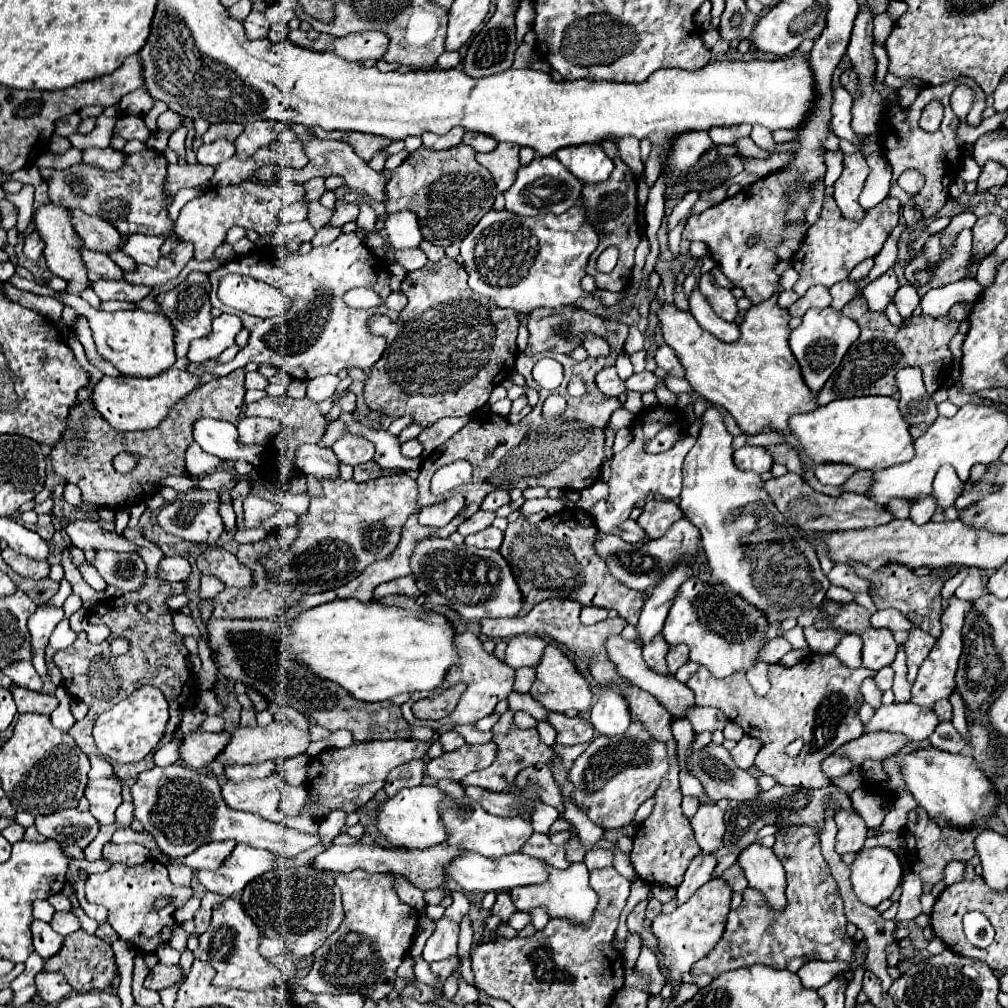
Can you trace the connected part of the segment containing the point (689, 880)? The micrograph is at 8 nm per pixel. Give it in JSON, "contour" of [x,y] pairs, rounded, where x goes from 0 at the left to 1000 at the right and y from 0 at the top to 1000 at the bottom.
{"contour":[[[693,846],[686,854],[686,858],[684,858],[684,862],[680,866],[678,876],[672,880],[672,890],[670,890],[672,892],[672,898],[678,898],[680,894],[684,894],[684,890],[695,878],[699,878],[705,872],[705,866],[709,862],[709,856],[711,856],[711,852],[707,848],[699,848],[699,846]]]}

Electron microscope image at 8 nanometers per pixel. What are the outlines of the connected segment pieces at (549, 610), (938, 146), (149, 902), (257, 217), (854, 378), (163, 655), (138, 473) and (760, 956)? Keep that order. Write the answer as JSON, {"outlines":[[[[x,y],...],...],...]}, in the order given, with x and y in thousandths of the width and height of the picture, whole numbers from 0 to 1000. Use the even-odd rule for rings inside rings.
{"outlines":[[[[543,594],[533,598],[521,612],[509,612],[509,614],[477,614],[477,630],[485,632],[485,634],[507,634],[511,630],[519,630],[519,628],[527,628],[527,630],[543,630],[549,636],[561,640],[564,646],[572,648],[572,652],[576,652],[578,656],[584,658],[584,666],[588,668],[590,676],[594,680],[610,680],[612,676],[616,676],[610,660],[604,656],[598,636],[608,630],[608,628],[616,628],[620,622],[620,616],[616,612],[610,614],[600,614],[594,616],[590,620],[578,620],[574,616],[574,606],[576,600],[564,594]],[[596,674],[602,674],[602,678],[596,678]]],[[[949,76],[949,78],[945,78],[945,80],[941,80],[941,82],[934,84],[934,86],[916,88],[916,90],[910,94],[910,98],[906,100],[906,104],[900,106],[900,108],[898,108],[898,106],[880,106],[878,116],[876,116],[876,120],[874,120],[874,136],[876,136],[876,142],[878,142],[878,144],[876,144],[876,146],[878,146],[878,156],[880,156],[880,160],[882,160],[884,166],[886,166],[886,178],[884,178],[882,195],[890,195],[890,197],[894,199],[894,203],[906,199],[906,201],[910,203],[910,207],[914,209],[916,217],[928,215],[928,213],[936,207],[936,203],[939,201],[939,164],[941,164],[941,184],[943,184],[943,182],[949,178],[949,174],[951,174],[955,146],[953,146],[953,142],[951,142],[951,138],[949,138],[949,128],[951,128],[951,122],[953,122],[953,120],[949,118],[949,114],[947,114],[947,112],[943,110],[943,106],[941,106],[941,94],[943,94],[943,90],[945,90],[951,82],[955,82],[955,80],[957,80],[961,86],[965,86],[965,90],[967,90],[967,102],[965,102],[965,106],[963,106],[963,110],[961,110],[961,114],[959,114],[957,120],[959,120],[961,126],[969,126],[969,124],[975,120],[977,92],[975,92],[975,88],[973,88],[965,78],[961,78],[961,76]],[[924,98],[932,98],[932,100],[936,102],[936,106],[938,106],[936,122],[934,122],[934,126],[932,126],[932,130],[928,130],[928,132],[920,132],[920,130],[916,130],[916,128],[910,124],[916,106],[918,106]],[[900,168],[908,168],[908,170],[912,170],[912,172],[918,176],[918,184],[916,184],[916,188],[914,188],[910,193],[902,193],[902,191],[898,191],[898,189],[890,184],[892,174],[894,174],[896,170],[900,170]]],[[[148,852],[136,860],[124,860],[120,856],[110,858],[104,866],[88,868],[84,878],[86,894],[102,898],[108,904],[108,916],[124,932],[144,945],[152,945],[160,934],[166,934],[174,922],[172,906],[189,892],[189,880],[174,880],[168,872],[168,864],[162,856]],[[168,890],[162,902],[154,902],[154,894]]],[[[241,180],[227,186],[207,186],[203,191],[195,193],[180,207],[178,217],[174,219],[174,231],[180,239],[188,239],[193,243],[191,255],[195,259],[205,259],[223,239],[223,233],[231,223],[251,227],[257,233],[269,233],[271,227],[275,227],[277,209],[299,199],[301,195],[303,188],[297,182],[277,182],[273,186],[261,186],[249,180]]],[[[848,295],[846,299],[842,299],[836,307],[834,307],[840,314],[844,314],[846,318],[850,318],[850,322],[854,324],[854,334],[842,344],[842,348],[838,350],[830,370],[826,370],[826,374],[822,374],[822,378],[816,382],[816,386],[811,392],[811,400],[813,402],[820,402],[828,396],[834,394],[856,394],[856,392],[886,392],[890,388],[890,378],[888,372],[892,366],[898,364],[914,364],[916,368],[916,378],[918,378],[918,386],[922,390],[928,390],[932,384],[936,384],[936,380],[941,374],[943,368],[943,350],[939,346],[941,336],[949,330],[949,322],[941,318],[939,314],[934,316],[926,316],[922,313],[904,313],[902,316],[896,318],[894,324],[888,324],[878,311],[868,311],[860,305],[860,299],[856,295]]],[[[150,572],[142,580],[142,584],[138,584],[136,588],[124,588],[116,594],[106,594],[106,596],[98,598],[96,602],[88,604],[90,620],[102,618],[110,624],[110,630],[106,636],[94,640],[86,634],[86,628],[80,626],[80,628],[76,628],[76,636],[70,642],[59,644],[53,650],[55,660],[63,668],[66,686],[88,701],[88,707],[68,723],[68,727],[72,729],[72,733],[76,735],[76,739],[84,745],[85,749],[99,749],[94,735],[90,731],[90,723],[92,723],[96,711],[100,707],[104,707],[106,703],[110,703],[116,695],[128,691],[128,688],[132,688],[140,680],[148,678],[148,680],[154,680],[156,684],[160,684],[164,688],[166,695],[170,697],[170,707],[176,711],[176,715],[180,711],[182,701],[186,697],[193,697],[197,684],[184,660],[188,646],[182,640],[182,632],[172,624],[172,618],[170,618],[172,606],[164,600],[164,594],[168,590],[176,590],[182,586],[184,586],[182,578],[156,576],[154,572]],[[138,596],[148,600],[148,608],[140,610],[136,606]],[[114,632],[126,632],[130,636],[130,646],[126,650],[122,650],[122,652],[110,650],[108,636]]],[[[235,366],[223,374],[211,376],[201,380],[197,386],[188,390],[180,396],[172,410],[160,420],[156,426],[148,428],[134,428],[122,430],[114,428],[106,422],[106,418],[92,406],[92,396],[74,398],[72,406],[68,408],[68,422],[61,432],[61,438],[51,445],[51,463],[53,467],[66,479],[74,479],[80,485],[80,495],[86,501],[96,505],[128,505],[136,499],[148,497],[152,491],[158,489],[160,477],[168,471],[182,471],[186,473],[184,465],[184,449],[186,443],[191,439],[191,418],[207,412],[211,416],[235,420],[237,410],[241,406],[241,392],[243,392],[243,368]],[[120,447],[132,447],[140,453],[140,459],[134,463],[132,469],[120,471],[110,463],[110,455]]],[[[785,818],[777,828],[769,830],[767,846],[777,856],[777,862],[781,866],[779,902],[763,902],[759,890],[755,890],[751,882],[741,880],[737,884],[735,898],[723,904],[715,934],[701,949],[686,959],[686,967],[691,969],[695,965],[701,965],[705,969],[713,969],[719,963],[743,959],[749,955],[767,961],[783,961],[790,965],[803,949],[813,953],[838,953],[842,961],[830,965],[830,969],[842,973],[844,957],[848,955],[848,934],[838,926],[840,910],[836,906],[836,894],[830,882],[830,874],[822,866],[820,854],[814,848],[811,822],[803,818]]]]}

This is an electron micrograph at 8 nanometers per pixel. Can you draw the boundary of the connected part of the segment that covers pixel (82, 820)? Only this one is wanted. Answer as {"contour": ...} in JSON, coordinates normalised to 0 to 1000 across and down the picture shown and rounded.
{"contour":[[[63,803],[51,809],[35,811],[37,824],[53,834],[76,838],[84,842],[96,828],[98,816],[90,811],[90,807],[80,807],[76,803]]]}

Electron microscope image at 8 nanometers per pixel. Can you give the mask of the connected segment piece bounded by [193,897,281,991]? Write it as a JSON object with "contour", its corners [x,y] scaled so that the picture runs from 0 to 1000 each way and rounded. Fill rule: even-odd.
{"contour":[[[227,890],[217,902],[211,904],[209,918],[197,930],[197,939],[191,943],[191,947],[193,947],[193,951],[207,953],[213,959],[213,963],[215,963],[215,967],[211,971],[213,977],[225,977],[225,979],[235,979],[235,981],[243,981],[243,983],[273,979],[275,967],[279,967],[279,965],[273,957],[269,957],[263,949],[259,949],[257,930],[259,930],[259,926],[257,926],[255,918],[249,914],[249,910],[245,910],[245,906],[241,904],[239,894]]]}

